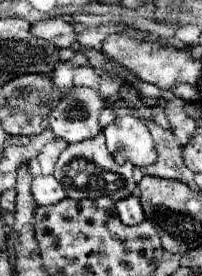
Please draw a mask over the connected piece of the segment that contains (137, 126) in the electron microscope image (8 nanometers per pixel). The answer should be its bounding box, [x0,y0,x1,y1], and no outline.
[105,114,157,168]

